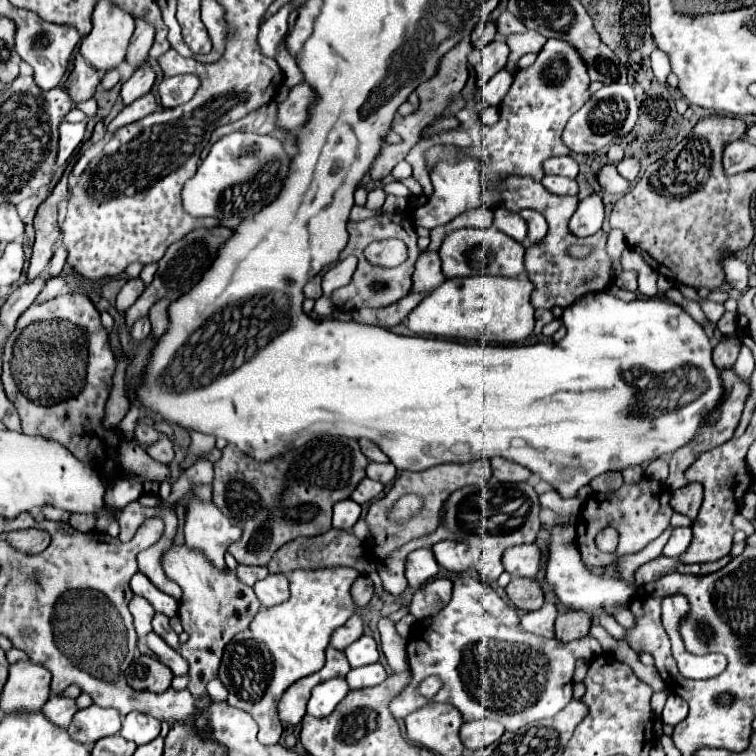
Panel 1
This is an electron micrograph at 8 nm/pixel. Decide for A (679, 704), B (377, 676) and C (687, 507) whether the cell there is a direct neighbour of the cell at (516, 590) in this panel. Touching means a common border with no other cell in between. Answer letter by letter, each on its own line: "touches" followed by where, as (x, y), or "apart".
A: apart
B: apart
C: apart

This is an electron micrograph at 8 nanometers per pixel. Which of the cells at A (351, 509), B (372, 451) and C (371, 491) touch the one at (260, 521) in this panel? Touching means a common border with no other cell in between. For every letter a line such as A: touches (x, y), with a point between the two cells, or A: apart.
A: touches (332, 508)
B: touches (362, 451)
C: touches (357, 485)

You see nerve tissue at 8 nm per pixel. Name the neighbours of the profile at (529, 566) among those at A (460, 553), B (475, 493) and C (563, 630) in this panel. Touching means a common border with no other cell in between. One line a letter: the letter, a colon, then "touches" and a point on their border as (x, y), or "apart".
A: apart
B: touches (511, 547)
C: apart

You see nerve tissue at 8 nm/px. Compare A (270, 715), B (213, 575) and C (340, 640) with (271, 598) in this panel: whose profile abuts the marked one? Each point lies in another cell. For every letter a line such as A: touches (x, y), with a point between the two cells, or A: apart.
A: touches (285, 599)
B: touches (256, 597)
C: apart

